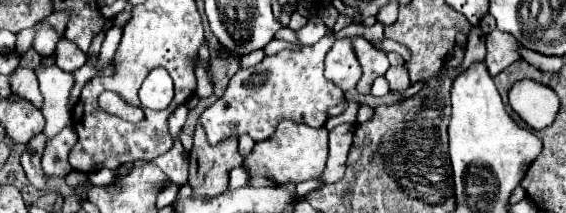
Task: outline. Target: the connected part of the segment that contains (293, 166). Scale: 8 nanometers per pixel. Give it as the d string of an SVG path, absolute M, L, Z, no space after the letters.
M281 121L279 129L263 143L255 143L251 155L243 161L243 167L249 171L249 185L281 185L283 181L301 183L311 177L321 177L327 163L327 129L311 129L301 123Z

